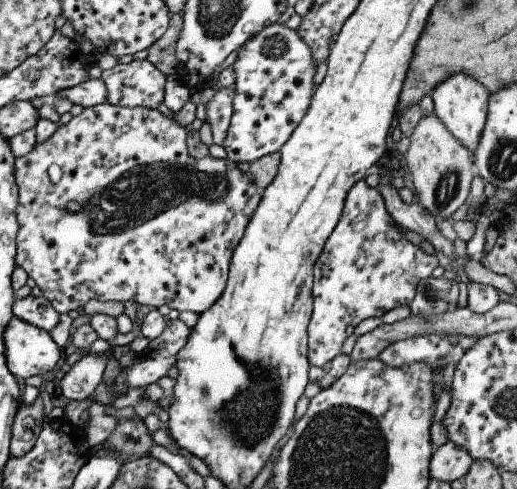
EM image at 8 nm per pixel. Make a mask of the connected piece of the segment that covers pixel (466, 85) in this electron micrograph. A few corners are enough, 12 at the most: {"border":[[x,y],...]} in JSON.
{"border":[[462,73],[429,95],[434,114],[472,154],[484,127],[484,85]]}

